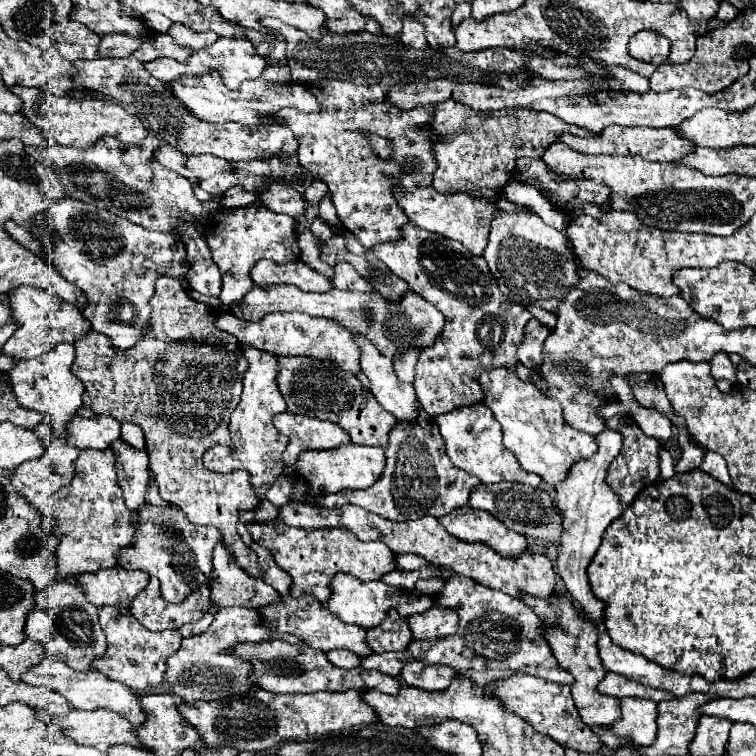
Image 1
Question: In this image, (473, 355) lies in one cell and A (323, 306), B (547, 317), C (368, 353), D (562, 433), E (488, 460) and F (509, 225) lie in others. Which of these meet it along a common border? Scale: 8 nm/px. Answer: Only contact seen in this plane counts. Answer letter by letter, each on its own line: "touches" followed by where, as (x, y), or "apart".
A: touches (442, 329)
B: touches (529, 311)
C: touches (416, 396)
D: touches (485, 372)
E: touches (459, 407)
F: touches (510, 298)

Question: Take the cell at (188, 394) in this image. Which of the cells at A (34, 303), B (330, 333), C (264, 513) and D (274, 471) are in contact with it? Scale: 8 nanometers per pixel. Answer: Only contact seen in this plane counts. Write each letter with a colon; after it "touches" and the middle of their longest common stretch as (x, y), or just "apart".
A: touches (83, 336)
B: touches (225, 331)
C: touches (255, 508)
D: touches (231, 436)

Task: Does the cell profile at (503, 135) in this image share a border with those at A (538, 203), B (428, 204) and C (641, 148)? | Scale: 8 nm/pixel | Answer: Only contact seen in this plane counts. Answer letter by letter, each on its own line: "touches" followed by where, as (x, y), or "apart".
A: touches (504, 185)
B: touches (460, 192)
C: touches (578, 135)

